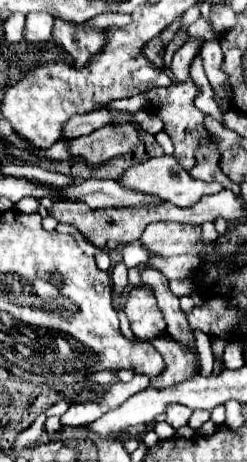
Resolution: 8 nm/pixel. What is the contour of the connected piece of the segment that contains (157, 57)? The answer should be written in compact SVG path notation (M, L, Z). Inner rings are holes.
M160 38L152 40L152 42L144 48L144 56L146 56L150 62L154 62L154 66L162 66L162 56L164 56L164 52L162 52L162 46L160 46Z

